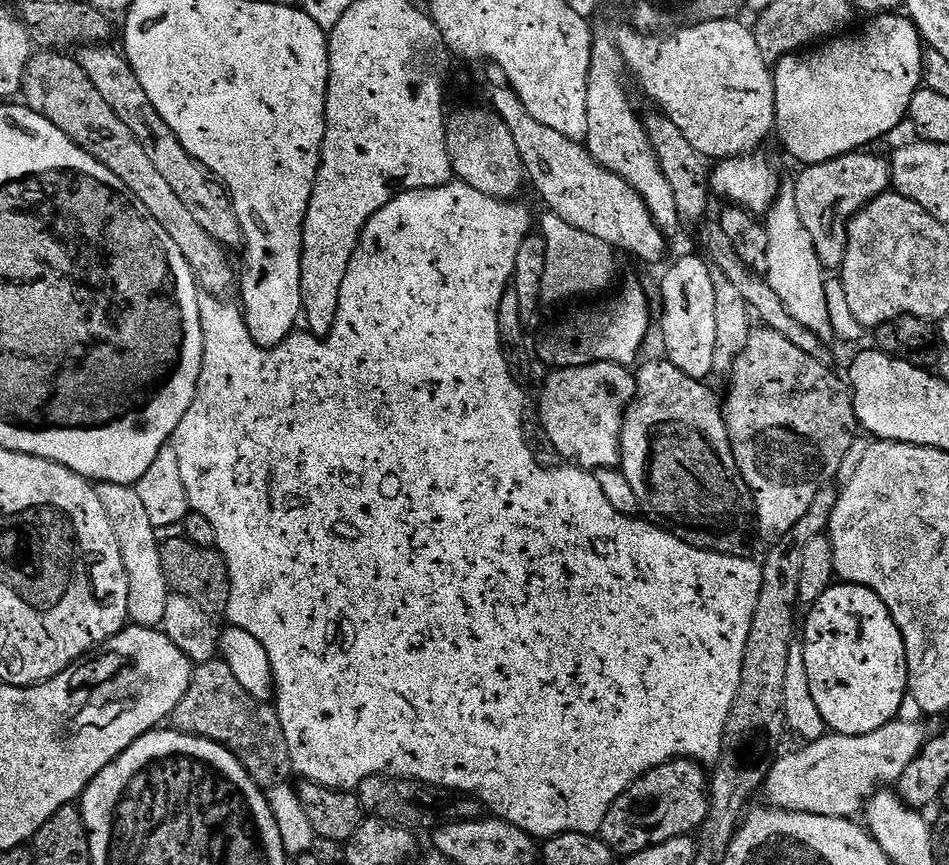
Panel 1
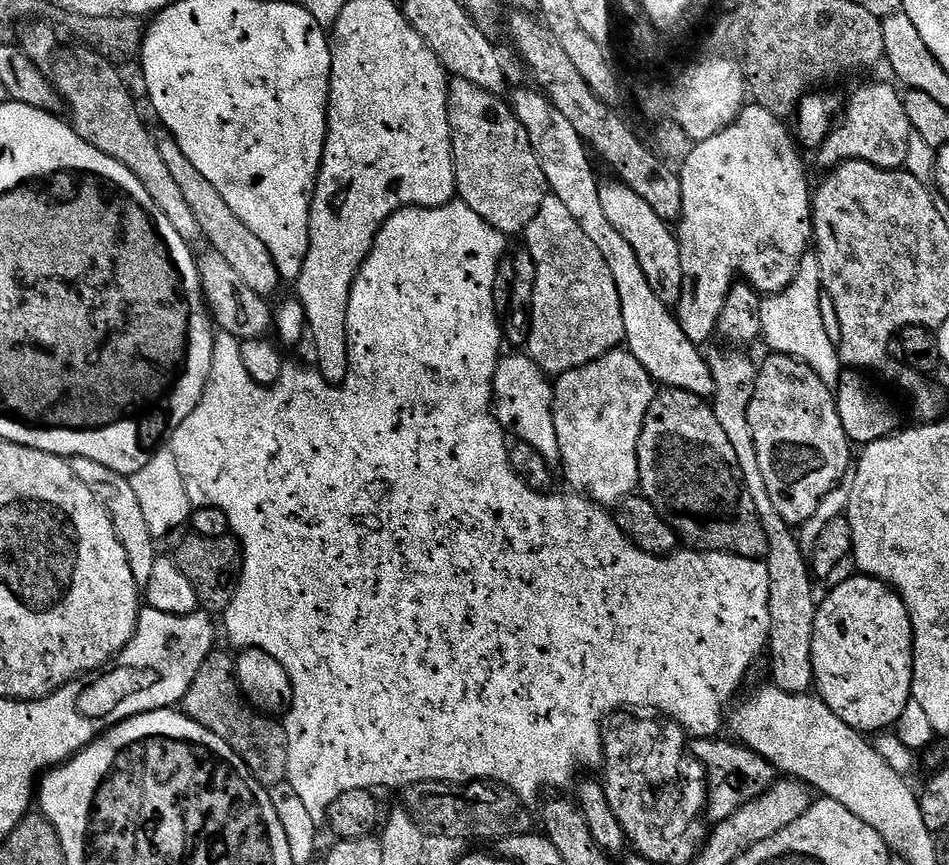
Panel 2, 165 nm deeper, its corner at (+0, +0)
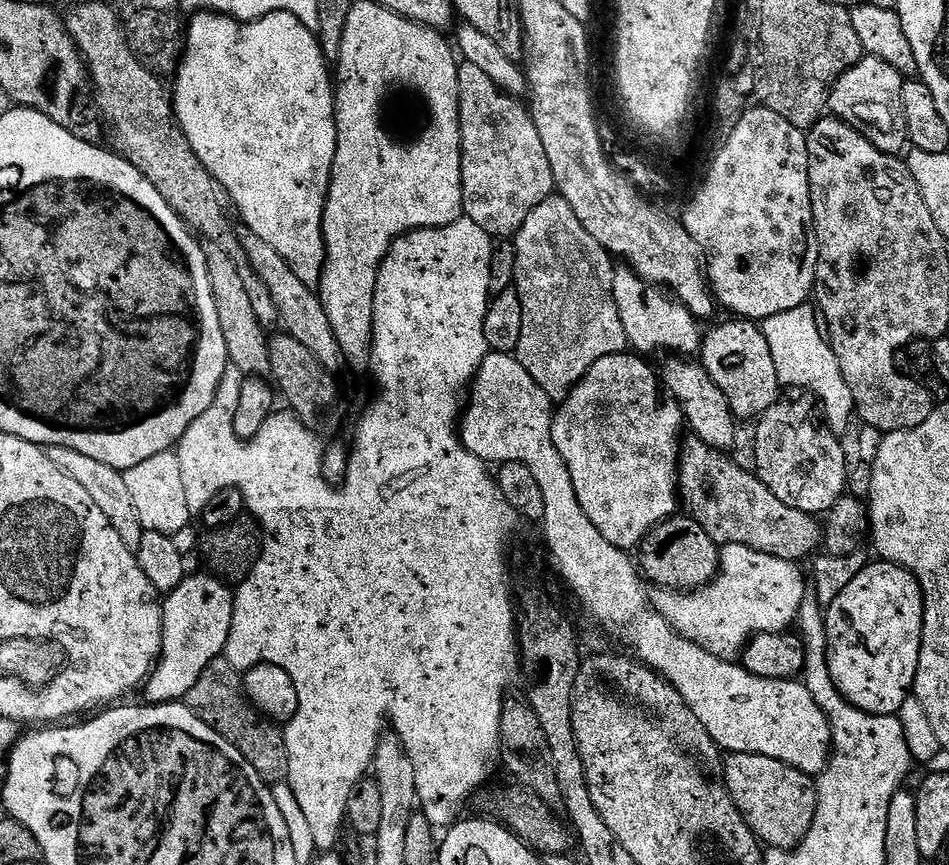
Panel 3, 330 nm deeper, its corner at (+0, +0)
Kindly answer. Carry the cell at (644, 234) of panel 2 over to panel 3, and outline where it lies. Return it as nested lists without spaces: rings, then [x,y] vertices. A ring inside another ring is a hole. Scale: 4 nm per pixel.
[[[627,266],[613,271],[612,289],[614,302],[618,302],[618,318],[622,318],[622,330],[626,330],[629,345],[637,353],[668,352],[664,354],[679,354],[684,358],[692,358],[699,353],[702,347],[701,325],[665,289],[647,284]]]

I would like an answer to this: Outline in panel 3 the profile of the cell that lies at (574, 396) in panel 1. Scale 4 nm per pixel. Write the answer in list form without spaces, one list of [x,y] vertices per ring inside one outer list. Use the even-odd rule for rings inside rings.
[[[619,352],[606,358],[598,358],[575,388],[555,409],[552,417],[552,437],[566,470],[570,470],[570,482],[574,482],[574,494],[578,494],[578,506],[594,522],[598,534],[614,546],[625,550],[639,549],[640,543],[654,526],[669,520],[678,512],[678,461],[682,451],[680,428],[685,427],[682,410],[675,400],[666,395],[661,377],[647,364],[645,357]]]

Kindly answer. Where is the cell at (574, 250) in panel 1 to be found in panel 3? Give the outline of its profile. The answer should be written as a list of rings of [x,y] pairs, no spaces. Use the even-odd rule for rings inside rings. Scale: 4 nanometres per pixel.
[[[559,194],[548,196],[546,202],[534,206],[530,218],[526,218],[524,225],[516,233],[514,243],[516,246],[516,283],[514,287],[522,302],[522,334],[518,338],[518,346],[514,355],[516,360],[522,362],[522,366],[526,368],[526,374],[530,374],[530,378],[534,378],[538,386],[542,386],[549,400],[562,402],[572,392],[577,382],[584,377],[586,370],[590,370],[590,366],[598,362],[598,358],[613,356],[629,347],[626,330],[622,330],[622,318],[618,318],[618,302],[614,302],[614,290],[612,289],[614,260],[602,246],[598,246],[598,242],[594,242],[594,238],[590,238],[590,234],[586,234],[586,226],[582,226],[582,222],[578,222],[578,214],[570,210],[570,202],[563,200]]]

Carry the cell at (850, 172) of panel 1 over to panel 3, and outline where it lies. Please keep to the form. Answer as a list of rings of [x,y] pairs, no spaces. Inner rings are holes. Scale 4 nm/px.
[[[865,55],[850,70],[846,70],[832,87],[828,96],[827,111],[835,119],[844,120],[858,134],[862,134],[878,150],[900,154],[908,144],[906,110],[902,110],[902,86],[905,77],[882,58]]]

